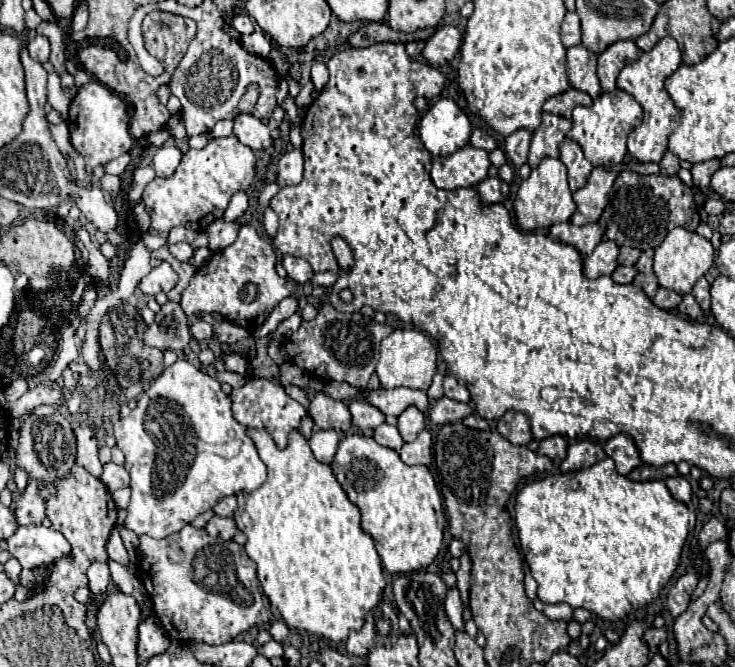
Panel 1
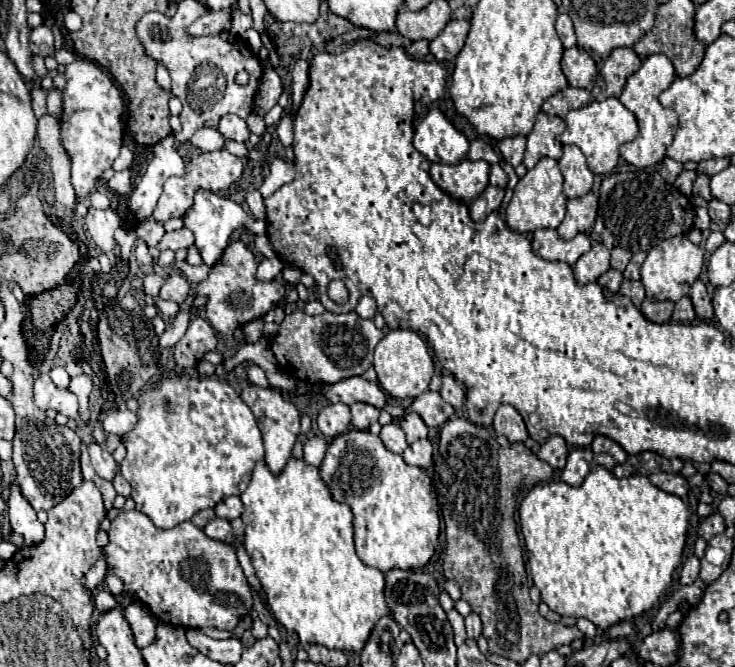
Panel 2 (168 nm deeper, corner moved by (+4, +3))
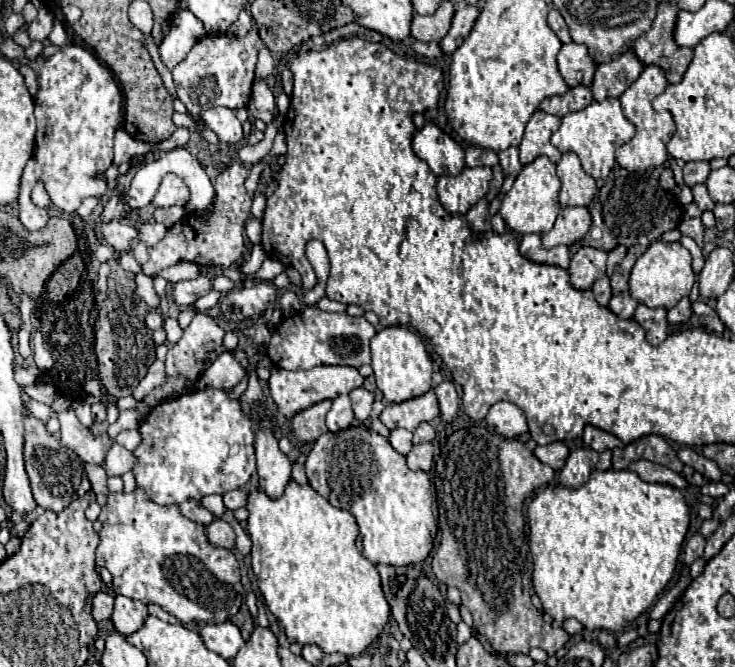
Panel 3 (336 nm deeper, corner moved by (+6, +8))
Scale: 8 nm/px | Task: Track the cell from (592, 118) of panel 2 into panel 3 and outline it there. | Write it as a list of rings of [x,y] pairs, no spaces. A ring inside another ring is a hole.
[[[606,98],[602,102],[594,100],[586,108],[566,114],[562,118],[562,126],[558,130],[558,140],[554,140],[554,142],[562,152],[564,150],[576,152],[580,162],[582,162],[582,168],[592,178],[606,178],[608,172],[612,170],[612,166],[616,164],[616,160],[614,160],[616,148],[622,146],[624,142],[628,142],[634,136],[634,132],[636,132],[636,128],[624,116],[624,112],[620,108],[620,100],[618,98]]]

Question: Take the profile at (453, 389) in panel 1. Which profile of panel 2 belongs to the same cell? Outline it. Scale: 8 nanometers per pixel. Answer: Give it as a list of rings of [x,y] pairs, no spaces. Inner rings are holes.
[[[444,377],[440,395],[444,401],[448,401],[454,409],[460,409],[464,403],[464,389],[454,381],[454,377]]]

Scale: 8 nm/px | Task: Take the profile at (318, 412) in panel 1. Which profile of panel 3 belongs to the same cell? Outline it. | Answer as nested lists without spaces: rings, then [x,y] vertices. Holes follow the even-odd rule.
[[[342,394],[338,398],[332,400],[332,408],[326,416],[326,428],[330,432],[340,432],[344,428],[348,428],[354,420],[354,414],[352,414],[352,406],[350,406],[350,398],[348,394]]]

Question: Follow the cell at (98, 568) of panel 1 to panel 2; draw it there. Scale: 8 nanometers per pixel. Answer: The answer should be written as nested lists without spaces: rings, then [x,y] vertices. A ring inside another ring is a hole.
[[[98,591],[98,593],[94,595],[94,603],[96,603],[96,609],[98,609],[100,613],[106,613],[106,611],[118,607],[118,601],[114,599],[114,595],[112,595],[110,591]]]

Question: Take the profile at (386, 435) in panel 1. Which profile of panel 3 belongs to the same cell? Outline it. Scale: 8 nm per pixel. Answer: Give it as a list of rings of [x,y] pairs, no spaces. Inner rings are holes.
[[[394,428],[390,430],[390,436],[388,436],[388,442],[392,444],[392,448],[400,454],[408,454],[410,448],[412,448],[412,432],[404,430],[404,428]]]

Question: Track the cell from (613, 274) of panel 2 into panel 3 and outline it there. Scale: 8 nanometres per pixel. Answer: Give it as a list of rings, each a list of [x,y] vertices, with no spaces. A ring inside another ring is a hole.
[[[602,276],[602,280],[596,280],[594,286],[592,286],[592,292],[598,300],[600,306],[606,306],[610,296],[612,296],[612,288],[610,288],[610,278],[608,276]]]

